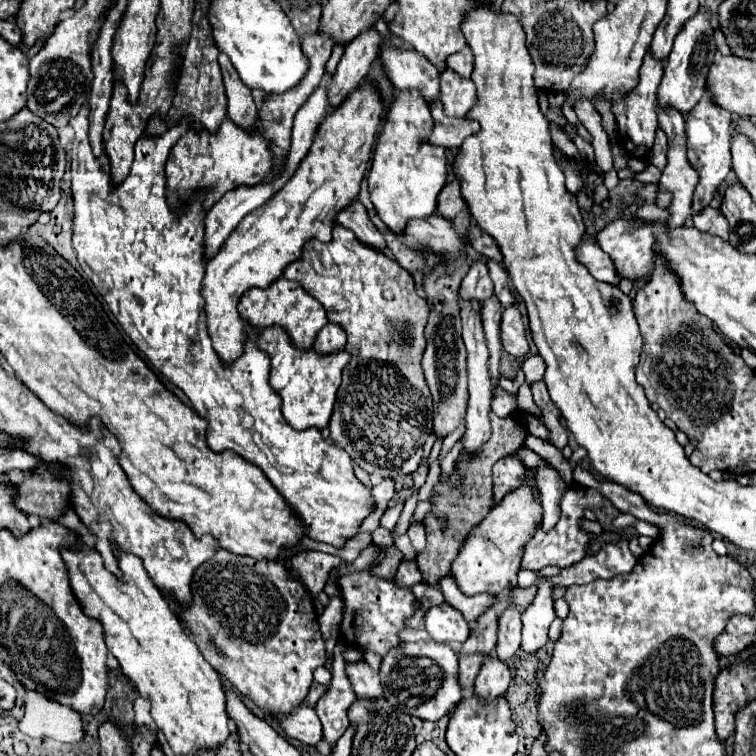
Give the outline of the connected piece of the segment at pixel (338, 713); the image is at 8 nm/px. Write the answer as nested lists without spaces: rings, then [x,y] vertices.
[[[338,641],[333,651],[332,682],[330,682],[326,694],[316,704],[316,712],[320,714],[320,720],[324,726],[324,740],[330,746],[334,746],[336,738],[340,738],[344,734],[344,730],[348,728],[348,724],[350,724],[348,708],[356,700],[352,682],[346,676],[346,662],[342,655],[345,650],[346,645],[342,641]]]

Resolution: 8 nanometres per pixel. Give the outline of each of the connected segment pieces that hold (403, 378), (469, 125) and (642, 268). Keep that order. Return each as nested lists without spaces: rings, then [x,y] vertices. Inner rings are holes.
[[[334,224],[332,240],[320,242],[312,238],[304,244],[302,258],[284,268],[284,278],[296,280],[326,308],[328,320],[340,324],[346,334],[346,350],[352,354],[350,364],[342,372],[334,412],[330,418],[330,438],[344,448],[350,458],[368,474],[382,474],[386,478],[400,478],[406,470],[416,470],[424,442],[432,432],[432,396],[422,374],[422,352],[426,346],[424,326],[428,322],[428,302],[416,294],[414,280],[408,270],[394,262],[386,252],[374,250],[356,240],[354,232]]]
[[[436,102],[432,108],[434,130],[430,134],[430,142],[444,148],[458,148],[462,142],[480,130],[480,124],[470,118],[448,118],[444,114],[442,102]]]
[[[638,216],[634,218],[618,218],[610,222],[606,228],[598,232],[598,246],[612,256],[614,266],[622,278],[642,278],[654,270],[654,228],[650,222],[642,222]]]

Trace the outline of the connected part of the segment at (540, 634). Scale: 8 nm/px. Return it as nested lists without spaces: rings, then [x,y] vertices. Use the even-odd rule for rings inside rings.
[[[548,578],[538,584],[534,602],[524,610],[522,618],[522,648],[526,652],[536,652],[548,642],[550,622],[556,618],[554,612],[554,586]]]

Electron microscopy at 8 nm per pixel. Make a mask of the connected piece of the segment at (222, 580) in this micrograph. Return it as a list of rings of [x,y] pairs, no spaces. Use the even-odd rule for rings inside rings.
[[[222,548],[214,554],[214,558],[204,562],[200,570],[196,570],[196,578],[192,580],[192,596],[192,608],[176,612],[184,618],[186,626],[194,634],[194,640],[198,642],[200,652],[214,666],[214,670],[224,674],[244,698],[248,696],[266,714],[288,716],[296,710],[308,696],[314,682],[312,672],[326,664],[326,644],[318,628],[318,614],[308,588],[292,578],[290,570],[280,560],[256,560]]]

